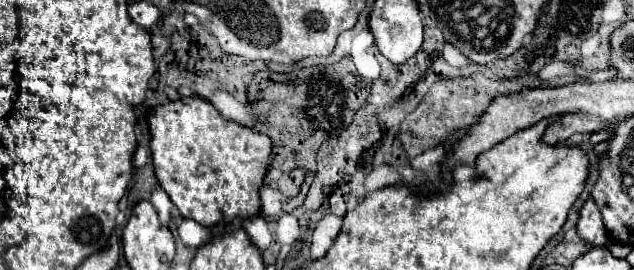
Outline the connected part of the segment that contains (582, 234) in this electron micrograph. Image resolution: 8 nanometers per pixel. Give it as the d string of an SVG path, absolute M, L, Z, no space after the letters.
M589 198L581 210L579 222L577 222L577 234L583 242L601 248L607 244L607 232L603 226L603 218L593 202L593 198Z

